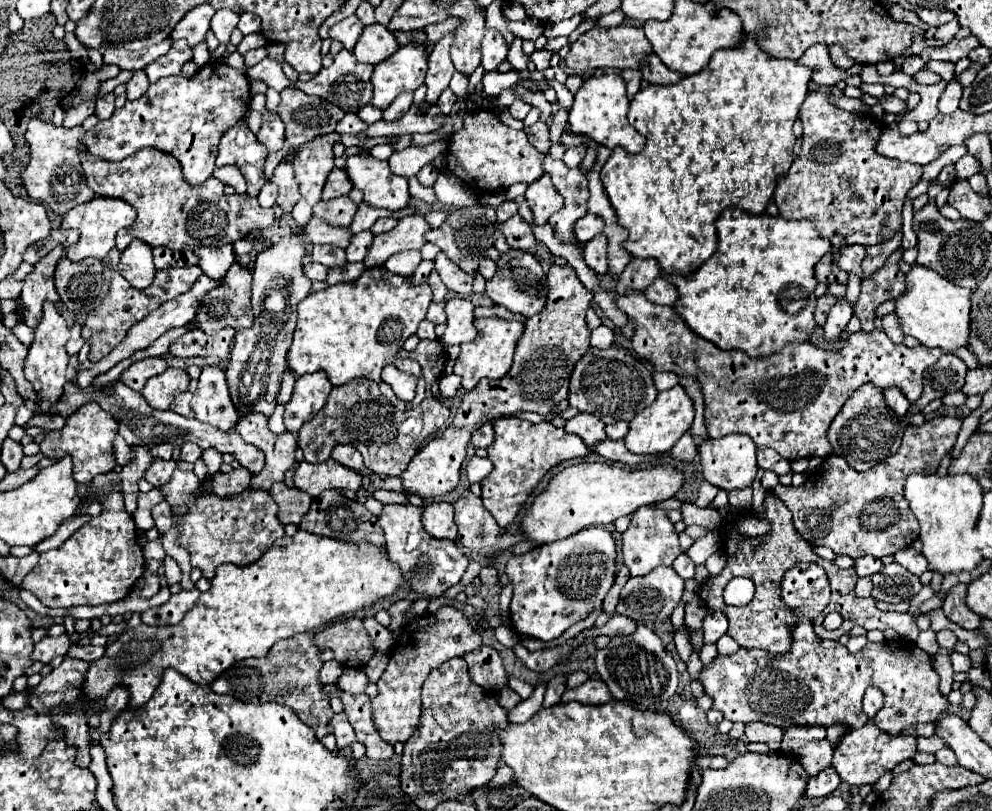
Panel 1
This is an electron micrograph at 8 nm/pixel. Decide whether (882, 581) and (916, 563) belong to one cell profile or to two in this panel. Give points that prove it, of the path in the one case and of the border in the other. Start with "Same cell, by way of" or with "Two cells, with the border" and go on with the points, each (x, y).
Two cells, with the border (895, 561), (897, 562), (897, 564), (904, 566), (909, 572), (912, 572), (914, 575), (920, 577)

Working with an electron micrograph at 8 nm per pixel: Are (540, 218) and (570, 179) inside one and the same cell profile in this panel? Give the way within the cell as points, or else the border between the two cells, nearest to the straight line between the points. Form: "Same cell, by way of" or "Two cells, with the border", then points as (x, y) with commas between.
Two cells, with the border (544, 173), (550, 174), (553, 186), (564, 200), (563, 207), (549, 218), (548, 223)

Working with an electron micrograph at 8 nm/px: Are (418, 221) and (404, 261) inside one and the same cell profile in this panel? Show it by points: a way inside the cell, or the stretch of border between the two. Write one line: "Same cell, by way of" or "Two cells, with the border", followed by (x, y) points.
Two cells, with the border (384, 266), (385, 262), (391, 256), (397, 255), (399, 252), (419, 251)

